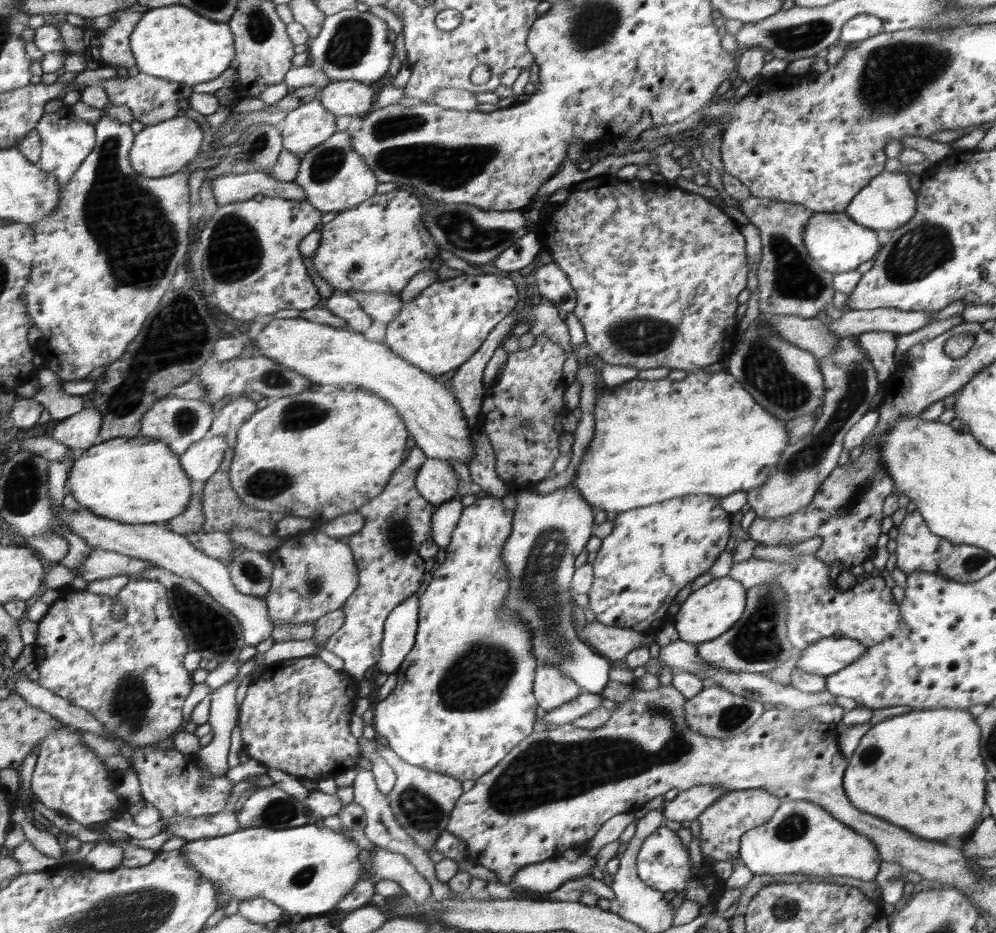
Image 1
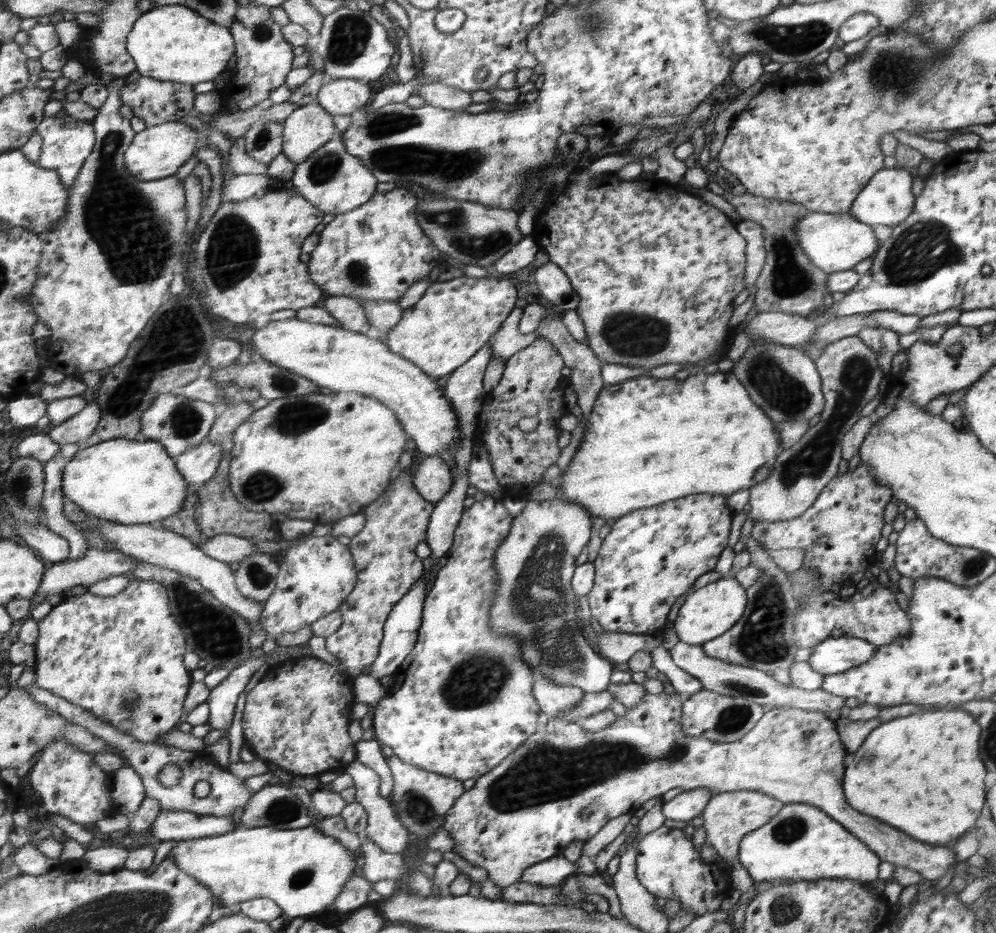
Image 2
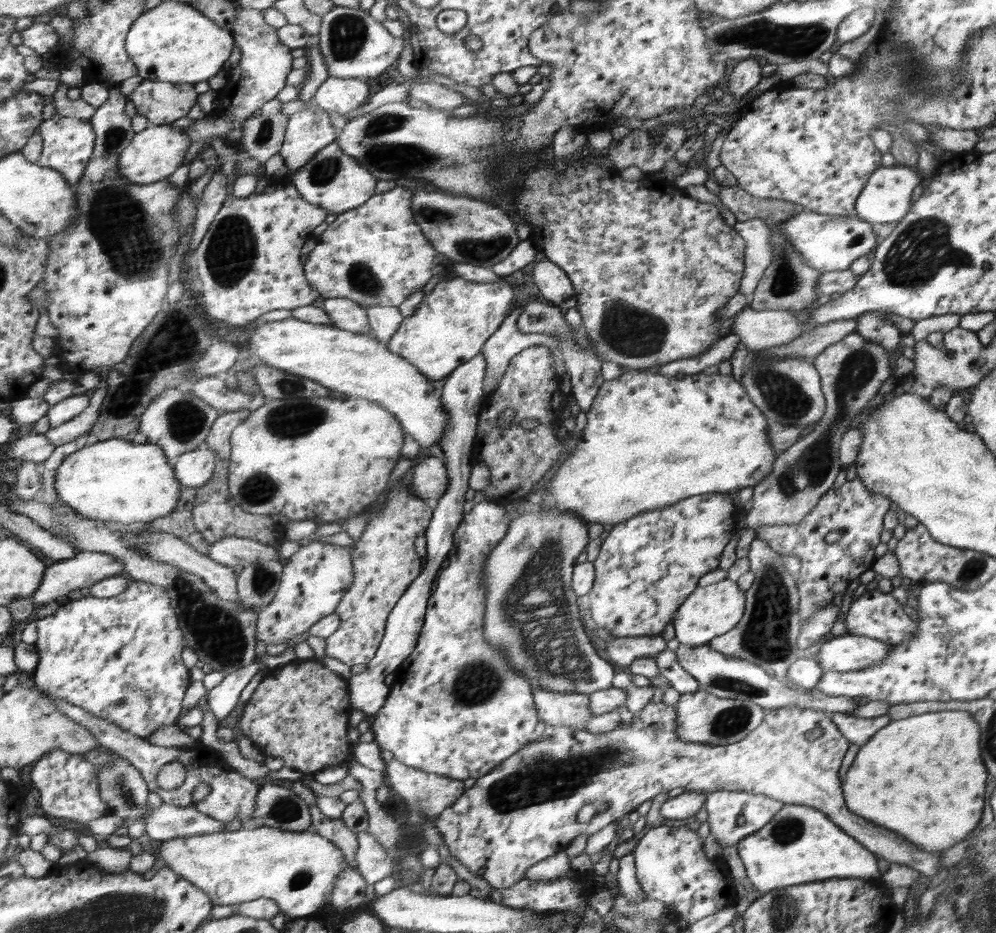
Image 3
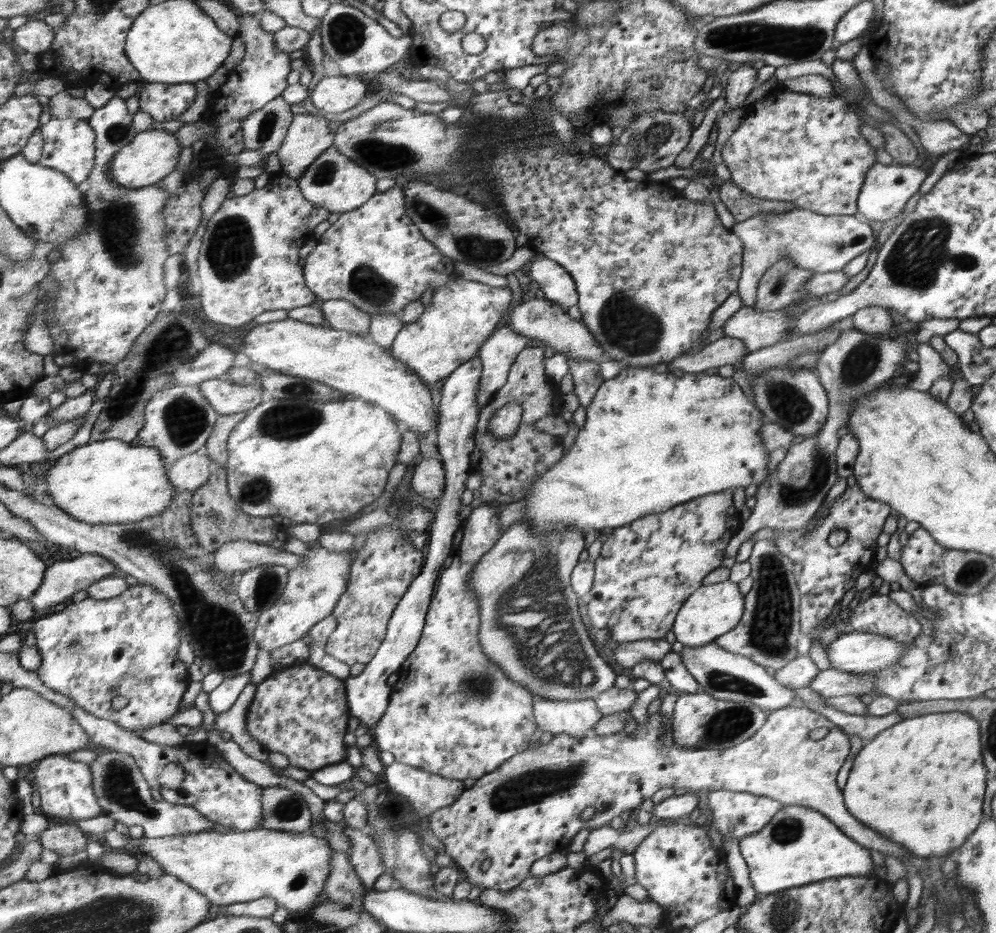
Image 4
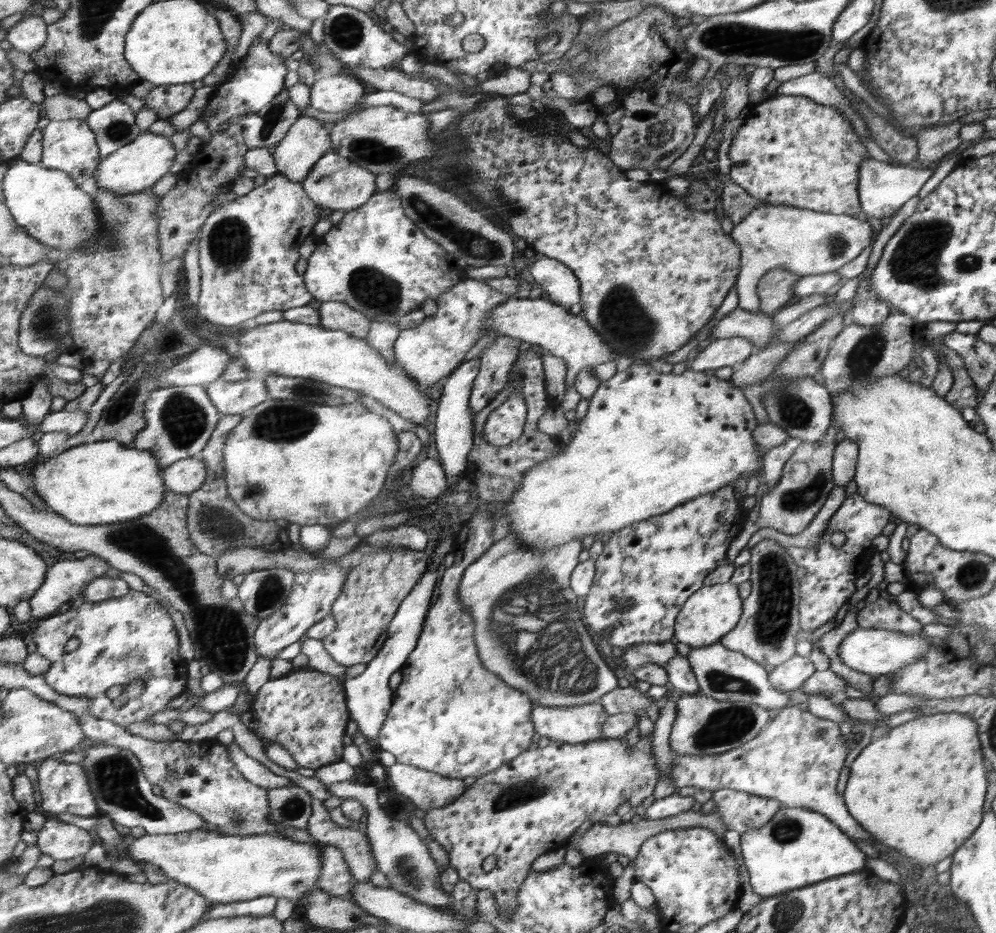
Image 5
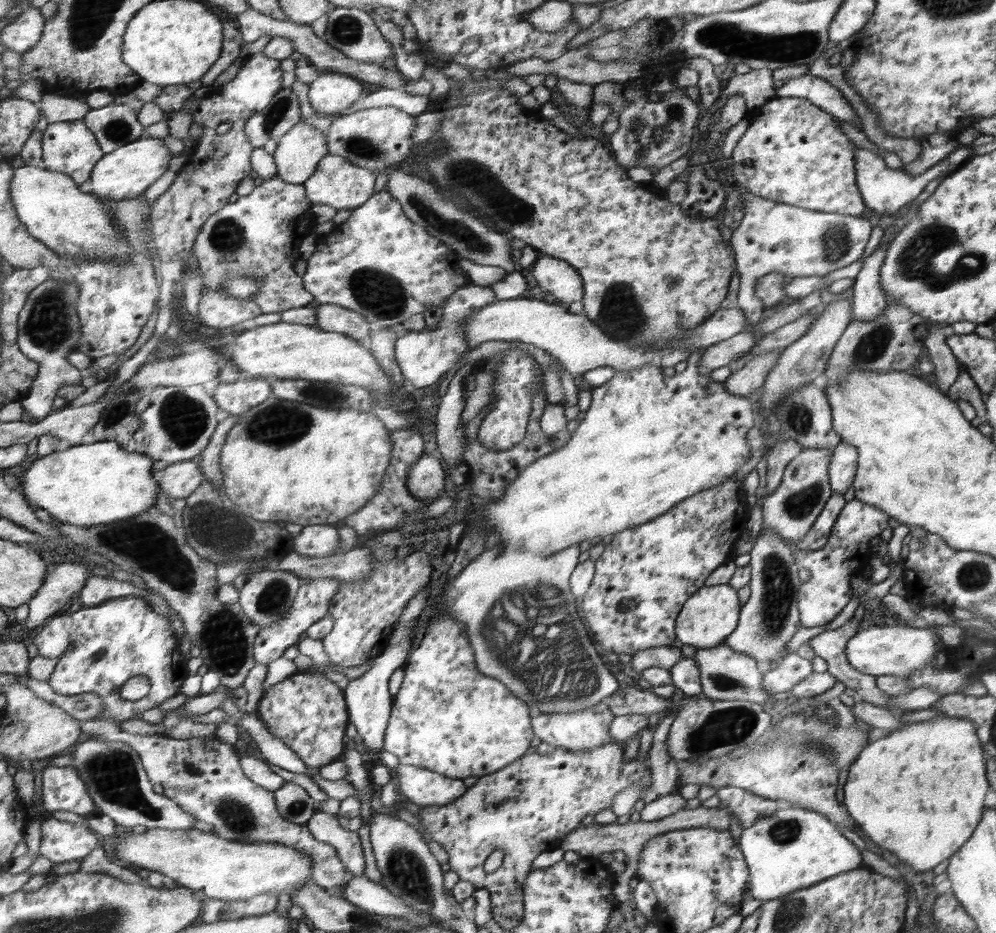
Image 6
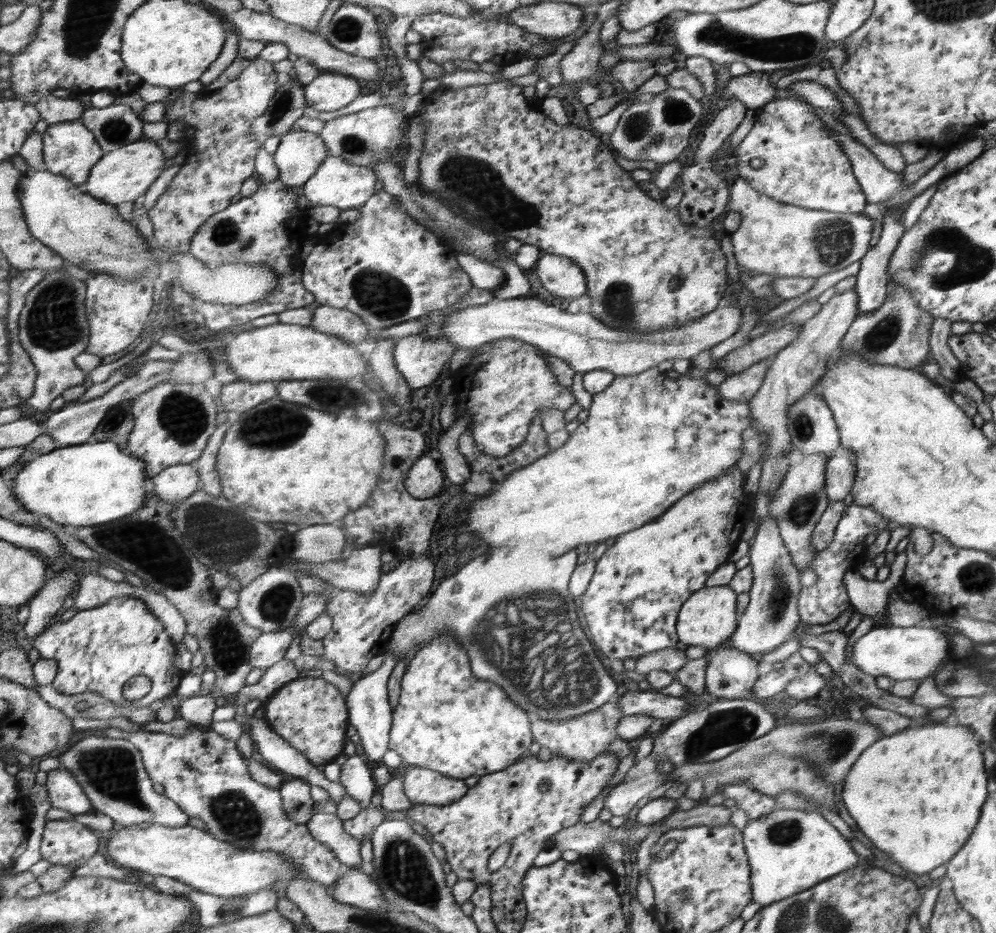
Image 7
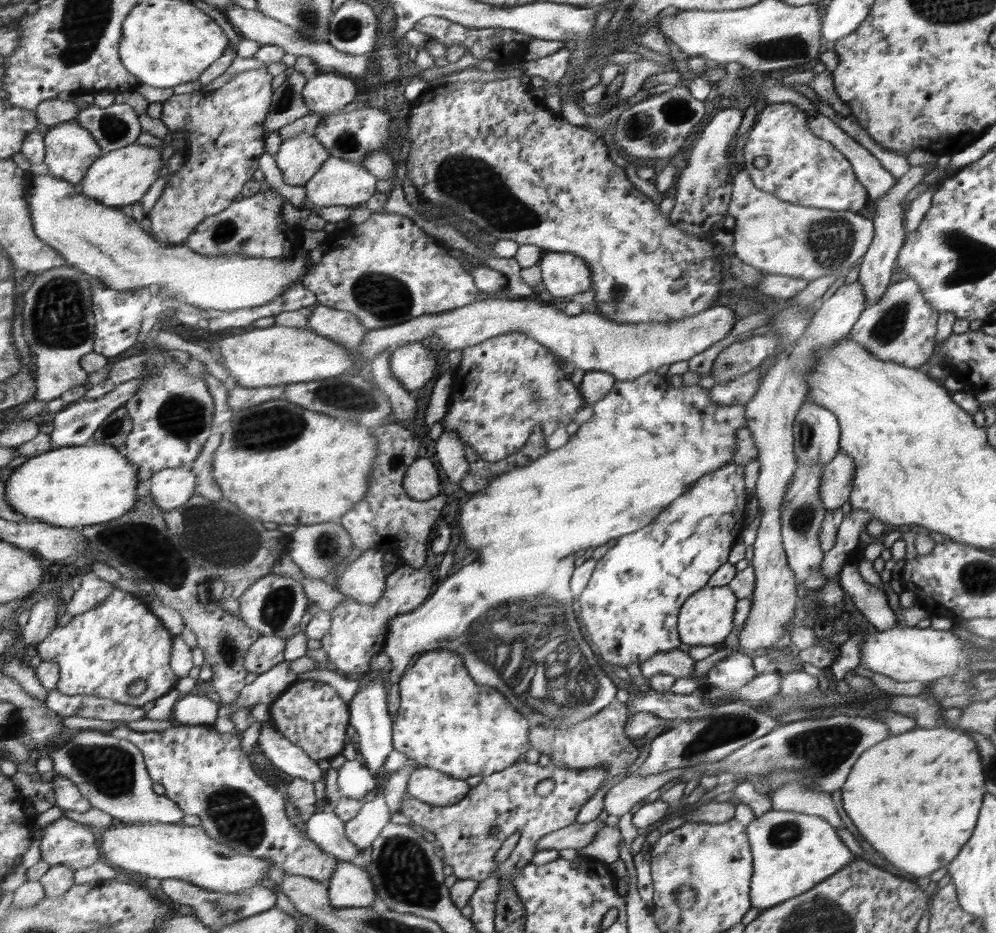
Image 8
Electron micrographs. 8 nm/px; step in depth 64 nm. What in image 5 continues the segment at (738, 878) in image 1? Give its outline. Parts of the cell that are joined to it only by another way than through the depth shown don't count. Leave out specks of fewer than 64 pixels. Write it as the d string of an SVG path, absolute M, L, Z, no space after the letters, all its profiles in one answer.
M732 788L715 790L711 799L714 811L722 816L722 822L728 826L728 830L740 835L764 826L784 806L779 800Z

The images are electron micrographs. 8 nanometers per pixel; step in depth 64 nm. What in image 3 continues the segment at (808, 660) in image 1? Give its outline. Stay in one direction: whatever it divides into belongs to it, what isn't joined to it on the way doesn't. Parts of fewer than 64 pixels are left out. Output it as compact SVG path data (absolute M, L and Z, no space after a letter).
M858 634L832 637L821 645L814 659L822 672L850 672L878 665L886 660L892 645Z

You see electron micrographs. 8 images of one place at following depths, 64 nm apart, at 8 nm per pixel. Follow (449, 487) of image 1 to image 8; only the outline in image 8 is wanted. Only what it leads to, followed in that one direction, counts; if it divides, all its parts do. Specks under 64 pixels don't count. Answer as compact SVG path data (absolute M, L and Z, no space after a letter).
M420 458L410 464L406 471L404 486L406 486L406 495L420 502L439 497L442 492L440 474L434 462L428 458Z

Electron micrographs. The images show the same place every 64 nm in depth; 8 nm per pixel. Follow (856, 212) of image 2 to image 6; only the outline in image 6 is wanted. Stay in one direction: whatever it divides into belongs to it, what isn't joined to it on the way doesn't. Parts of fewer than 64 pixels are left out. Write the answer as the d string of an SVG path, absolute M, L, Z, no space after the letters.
M959 146L956 150L948 154L948 158L934 164L930 169L918 174L910 174L904 168L894 169L885 164L885 160L875 155L874 153L866 150L866 148L857 148L856 150L856 179L857 186L861 190L861 196L865 200L865 208L874 210L876 214L883 214L883 219L893 219L894 212L898 208L902 208L906 202L914 200L922 190L924 186L931 180L938 177L941 174L949 174L954 172L959 167L962 167L965 162L972 159L974 155L974 147Z

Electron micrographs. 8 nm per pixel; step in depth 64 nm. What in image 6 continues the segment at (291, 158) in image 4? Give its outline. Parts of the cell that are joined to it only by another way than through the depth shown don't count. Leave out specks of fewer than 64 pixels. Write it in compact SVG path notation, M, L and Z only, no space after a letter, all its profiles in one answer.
M301 119L277 141L273 154L277 176L286 182L304 184L328 154L326 127L316 129L311 120Z

